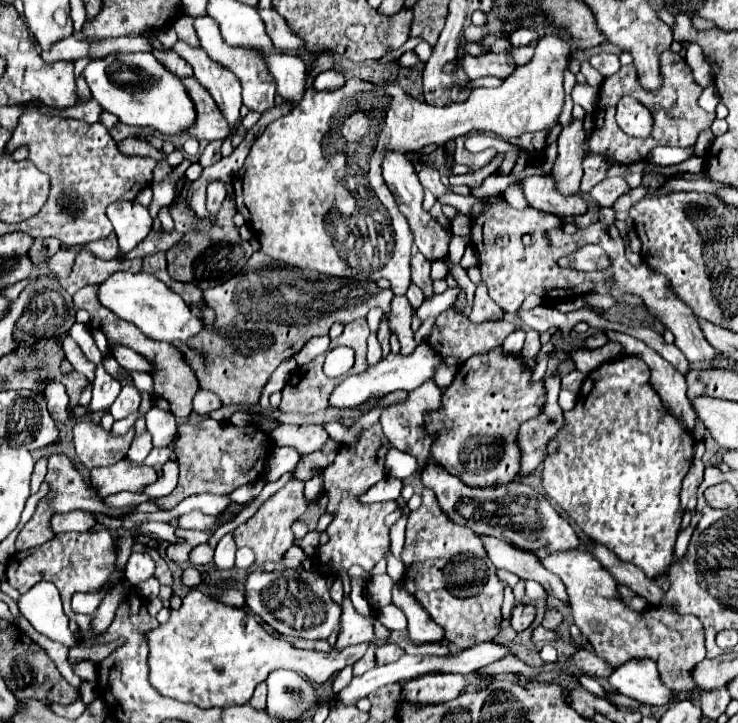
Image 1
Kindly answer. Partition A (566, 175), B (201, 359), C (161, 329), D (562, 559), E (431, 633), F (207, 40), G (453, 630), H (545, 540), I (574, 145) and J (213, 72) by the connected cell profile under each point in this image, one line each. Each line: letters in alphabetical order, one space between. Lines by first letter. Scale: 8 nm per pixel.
A I
B
C
D
E
F
G
H
J

